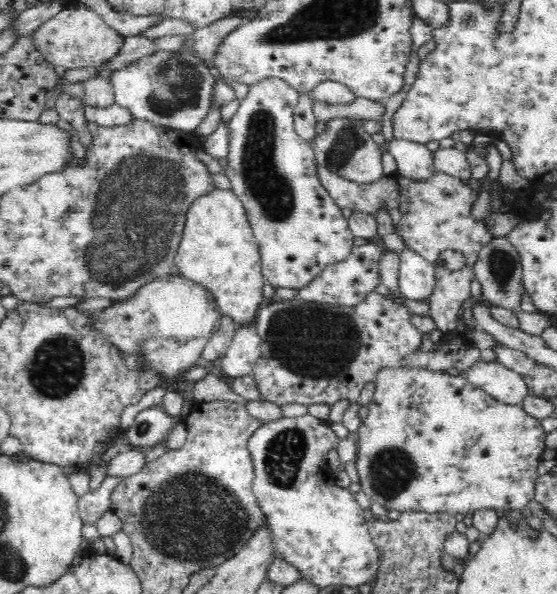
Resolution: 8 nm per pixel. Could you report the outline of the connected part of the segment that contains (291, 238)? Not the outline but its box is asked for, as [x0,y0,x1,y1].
[222,78,354,289]

